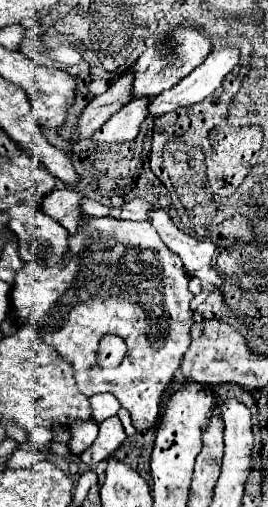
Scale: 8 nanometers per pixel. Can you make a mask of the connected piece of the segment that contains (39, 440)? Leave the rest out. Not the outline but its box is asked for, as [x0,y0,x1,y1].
[29,428,53,446]

